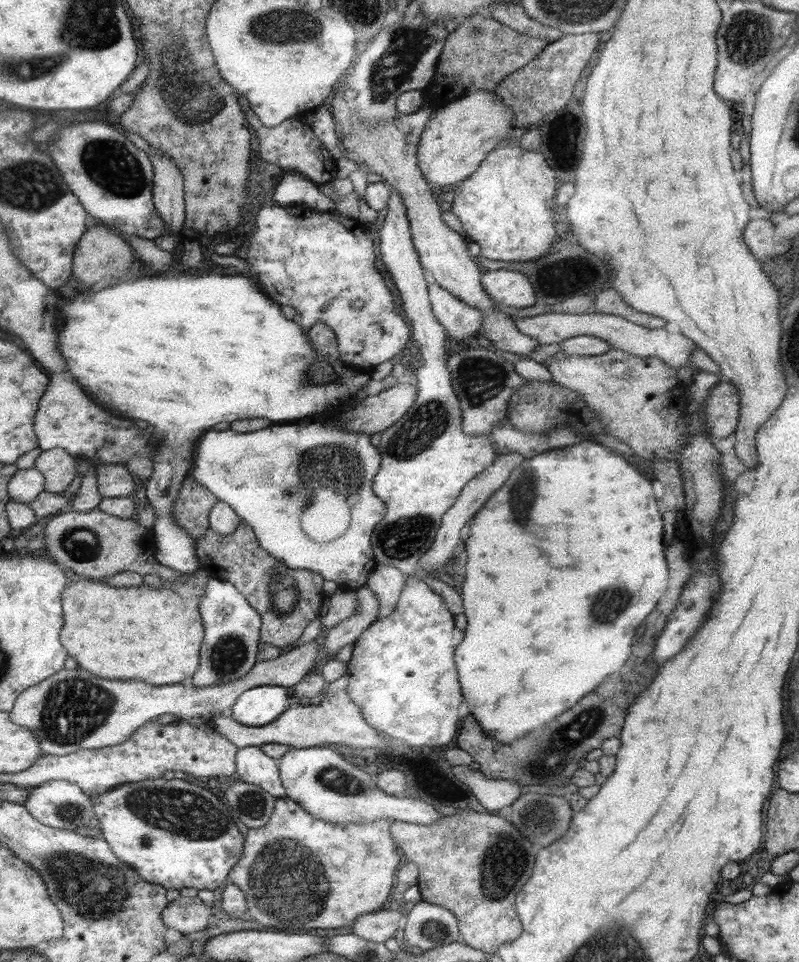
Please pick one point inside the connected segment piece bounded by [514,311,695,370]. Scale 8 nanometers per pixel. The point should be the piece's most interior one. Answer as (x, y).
(675, 349)

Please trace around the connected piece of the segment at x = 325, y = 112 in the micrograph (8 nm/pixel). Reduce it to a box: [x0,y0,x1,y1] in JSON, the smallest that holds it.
[310,104,344,160]

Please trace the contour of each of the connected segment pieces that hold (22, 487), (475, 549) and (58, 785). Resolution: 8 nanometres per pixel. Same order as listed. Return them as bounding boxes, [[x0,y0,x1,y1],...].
[[10,467,46,506],[456,442,668,745],[26,780,98,829]]

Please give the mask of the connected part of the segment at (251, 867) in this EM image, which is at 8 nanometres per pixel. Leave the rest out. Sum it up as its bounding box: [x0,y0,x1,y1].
[230,798,400,933]

